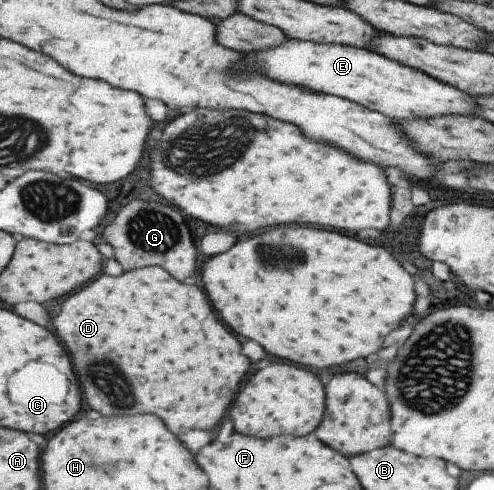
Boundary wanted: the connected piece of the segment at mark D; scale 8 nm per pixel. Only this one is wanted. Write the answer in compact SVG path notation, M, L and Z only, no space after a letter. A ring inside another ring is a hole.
M163 267L127 271L121 277L99 277L63 301L53 325L73 355L89 407L103 415L155 413L179 437L193 429L215 429L251 369L249 357L241 353L241 341L217 317L205 291L173 279Z

